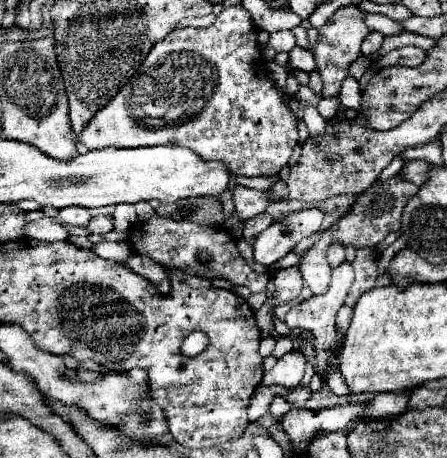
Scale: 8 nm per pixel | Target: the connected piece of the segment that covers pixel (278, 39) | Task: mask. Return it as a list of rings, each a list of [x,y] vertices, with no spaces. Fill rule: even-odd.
[[[285,30],[285,32],[273,32],[269,36],[269,46],[275,48],[277,52],[289,52],[295,46],[295,36]]]

